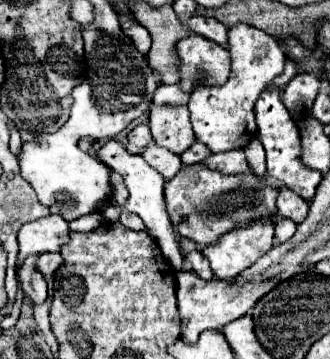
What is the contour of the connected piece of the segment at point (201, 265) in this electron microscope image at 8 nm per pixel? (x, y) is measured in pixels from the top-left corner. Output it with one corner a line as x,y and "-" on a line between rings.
190,251
186,257
186,263
188,263
188,267
196,273
196,275
200,275
202,279
212,279
212,271
210,271
210,265
208,265
208,259
200,253
200,251

